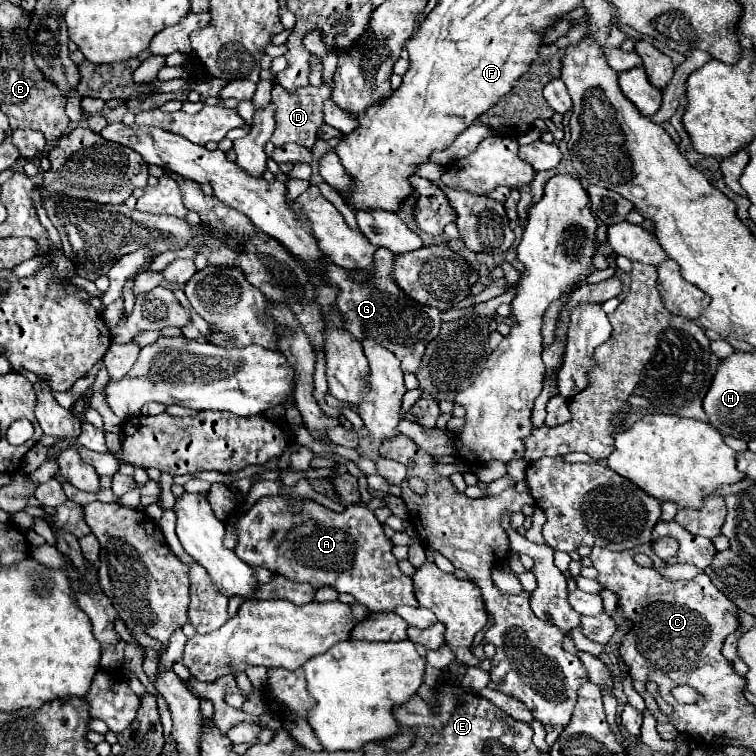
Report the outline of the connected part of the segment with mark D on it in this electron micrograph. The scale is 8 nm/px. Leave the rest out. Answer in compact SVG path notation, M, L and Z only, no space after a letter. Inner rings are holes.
M326 83L318 85L318 87L312 87L312 85L306 85L306 87L300 87L292 93L288 93L282 85L274 85L272 89L272 103L276 105L276 131L272 135L272 143L276 147L284 145L284 143L294 142L302 147L314 147L316 143L316 135L318 135L318 129L322 127L324 119L322 119L322 103L330 97L330 87Z

